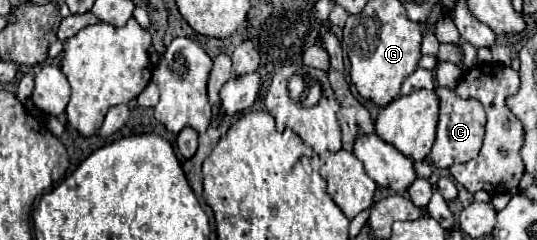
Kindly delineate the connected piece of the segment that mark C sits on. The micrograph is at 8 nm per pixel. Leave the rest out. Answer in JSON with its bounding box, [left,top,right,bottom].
[430,86,484,168]

